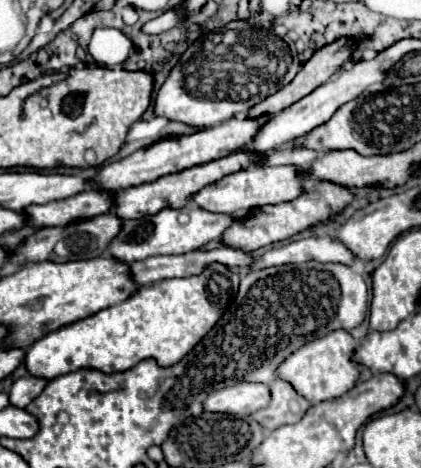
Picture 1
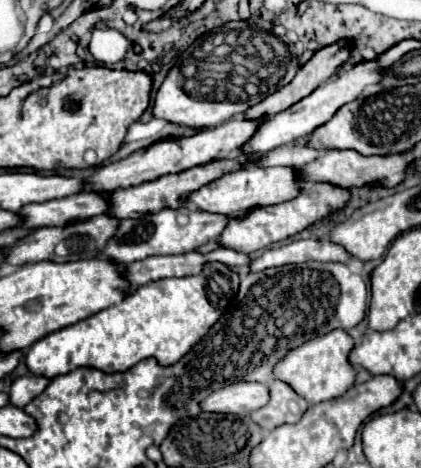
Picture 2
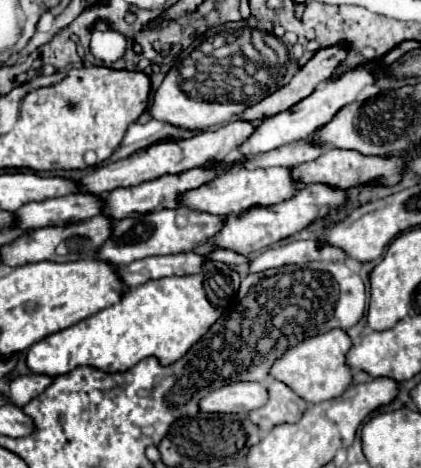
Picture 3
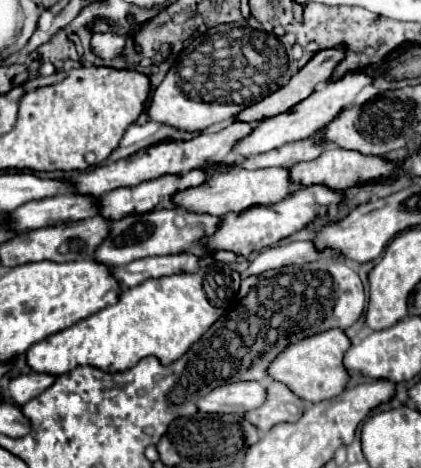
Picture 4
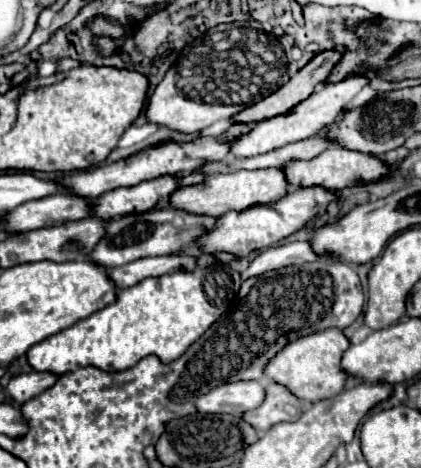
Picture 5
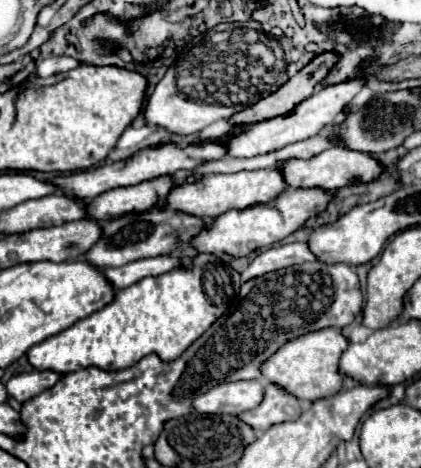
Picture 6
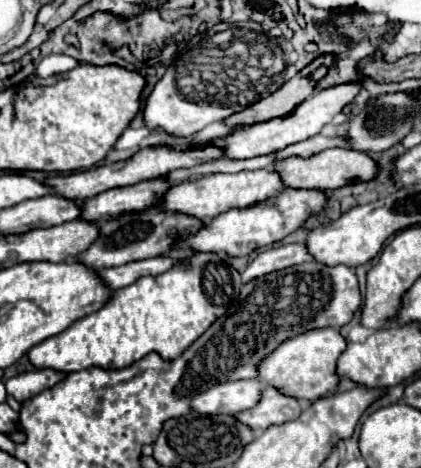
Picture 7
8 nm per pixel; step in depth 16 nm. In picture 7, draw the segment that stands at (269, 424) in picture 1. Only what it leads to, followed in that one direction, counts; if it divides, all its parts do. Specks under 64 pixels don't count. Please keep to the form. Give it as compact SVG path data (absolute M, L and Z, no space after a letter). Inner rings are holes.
M266 386L260 394L260 402L244 412L234 414L236 420L248 424L254 432L264 432L272 424L284 424L296 420L302 412L302 404L296 398L284 396L272 386Z

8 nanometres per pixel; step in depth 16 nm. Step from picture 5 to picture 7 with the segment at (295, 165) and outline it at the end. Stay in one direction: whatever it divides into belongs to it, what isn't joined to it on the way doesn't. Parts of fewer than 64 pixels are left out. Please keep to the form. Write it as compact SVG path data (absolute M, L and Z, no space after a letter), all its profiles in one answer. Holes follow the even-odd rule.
M328 148L318 154L312 154L308 158L300 156L290 156L282 160L274 160L272 170L280 176L282 184L286 188L306 188L306 190L334 190L346 184L356 184L356 182L368 182L376 176L376 164L374 160L358 150L350 148Z

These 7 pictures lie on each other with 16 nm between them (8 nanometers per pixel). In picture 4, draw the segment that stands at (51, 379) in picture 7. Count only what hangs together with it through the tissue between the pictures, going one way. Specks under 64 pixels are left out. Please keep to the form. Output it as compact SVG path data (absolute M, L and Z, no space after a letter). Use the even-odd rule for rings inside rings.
M46 372L22 374L22 376L16 376L10 380L8 392L10 392L10 398L22 406L28 400L36 398L40 392L44 392L46 388L50 388L54 384L54 380L56 380L56 376L46 374Z

